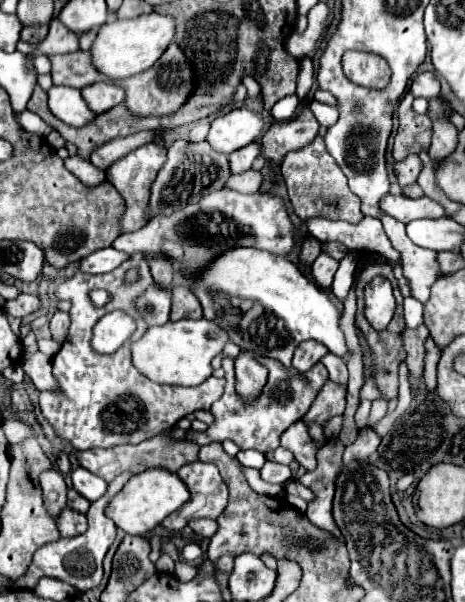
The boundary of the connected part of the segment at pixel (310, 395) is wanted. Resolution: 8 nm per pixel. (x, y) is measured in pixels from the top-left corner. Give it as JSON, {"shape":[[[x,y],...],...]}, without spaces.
{"shape":[[[224,356],[222,358],[222,368],[226,372],[226,390],[222,394],[222,398],[218,402],[212,404],[210,412],[214,416],[214,422],[210,424],[210,428],[206,432],[194,432],[190,430],[186,434],[186,440],[192,440],[200,446],[210,444],[210,442],[222,442],[226,438],[234,440],[242,450],[246,448],[256,448],[260,452],[268,452],[280,446],[280,436],[282,432],[294,424],[296,420],[302,420],[302,416],[308,412],[310,404],[314,402],[316,394],[322,390],[322,386],[328,382],[328,372],[326,368],[318,362],[314,364],[306,374],[300,376],[290,376],[288,368],[284,368],[282,364],[278,364],[278,360],[274,358],[258,358],[260,362],[266,364],[268,368],[268,382],[264,386],[264,392],[258,396],[258,400],[254,404],[244,404],[234,390],[234,366],[232,366],[232,358]]]}

